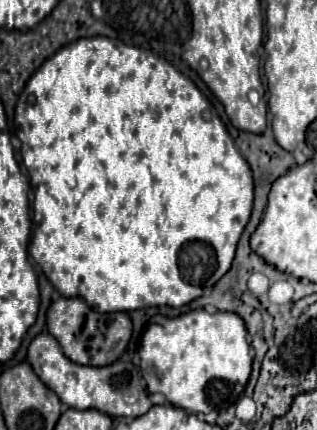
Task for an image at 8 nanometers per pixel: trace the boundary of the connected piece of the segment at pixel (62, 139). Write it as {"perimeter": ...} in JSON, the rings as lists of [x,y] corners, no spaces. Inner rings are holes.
{"perimeter":[[[82,37],[52,57],[48,57],[40,69],[28,79],[24,93],[20,95],[16,107],[16,129],[22,141],[22,161],[26,165],[30,185],[34,189],[34,205],[32,205],[32,239],[30,239],[30,255],[42,267],[44,275],[52,281],[52,285],[64,297],[80,295],[94,311],[110,313],[110,311],[132,311],[144,309],[154,305],[170,305],[182,307],[192,299],[200,297],[204,287],[212,287],[218,279],[230,269],[236,243],[250,219],[252,199],[254,199],[254,185],[252,185],[252,171],[244,157],[238,153],[232,137],[228,135],[224,123],[214,115],[210,121],[202,119],[202,111],[208,109],[208,101],[198,91],[198,87],[178,73],[166,59],[154,55],[148,49],[138,49],[124,45],[122,41],[110,37]],[[28,95],[34,95],[34,105],[28,103]]]}

